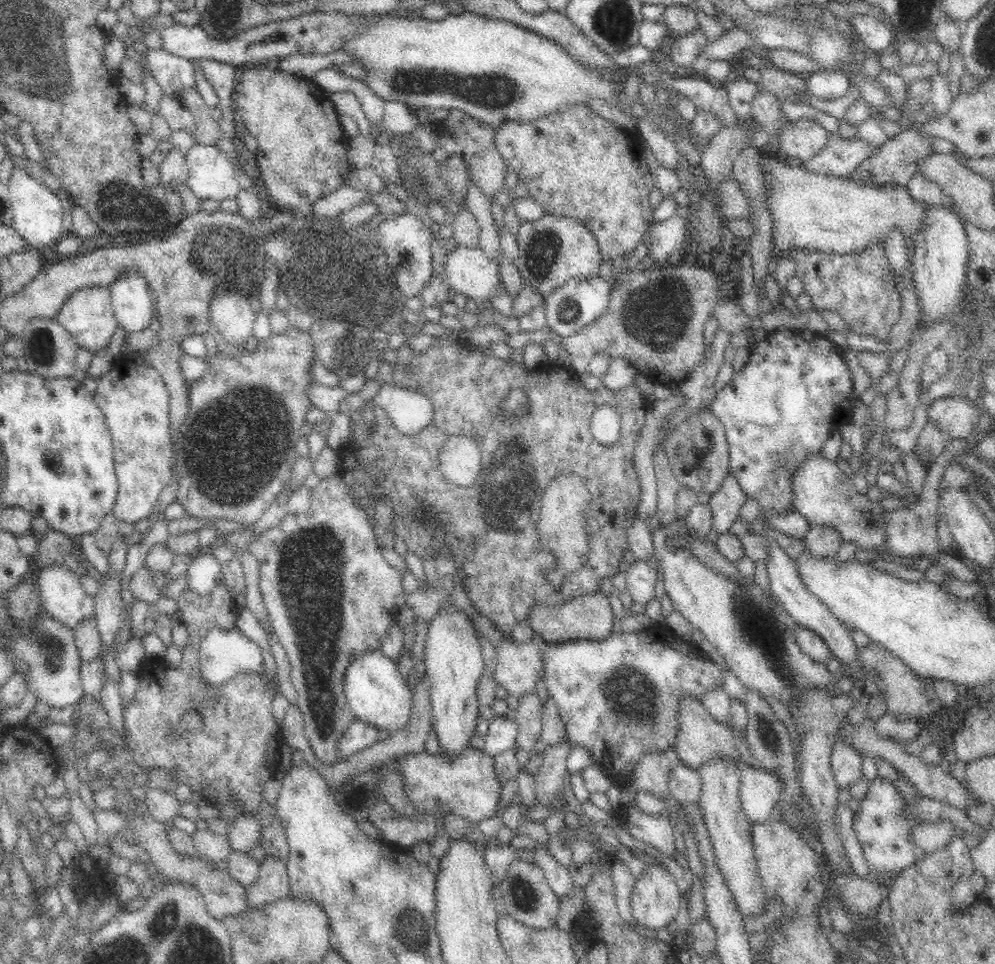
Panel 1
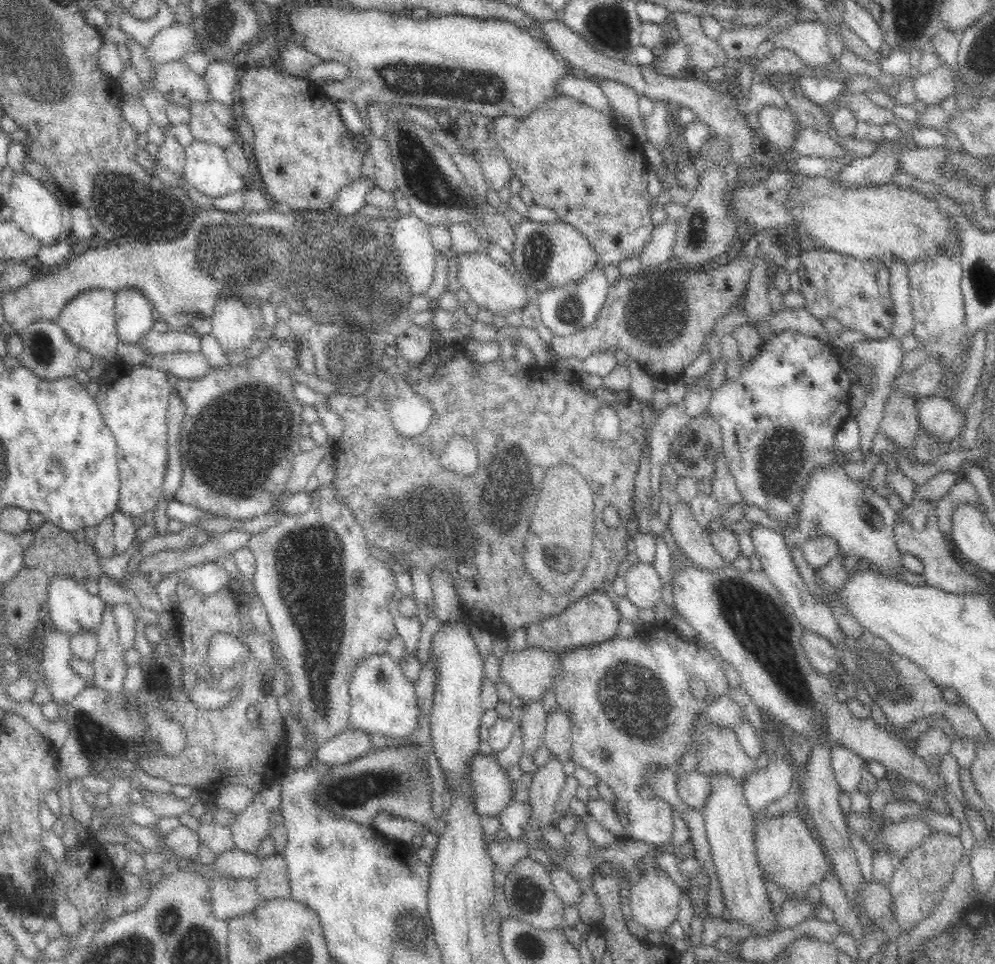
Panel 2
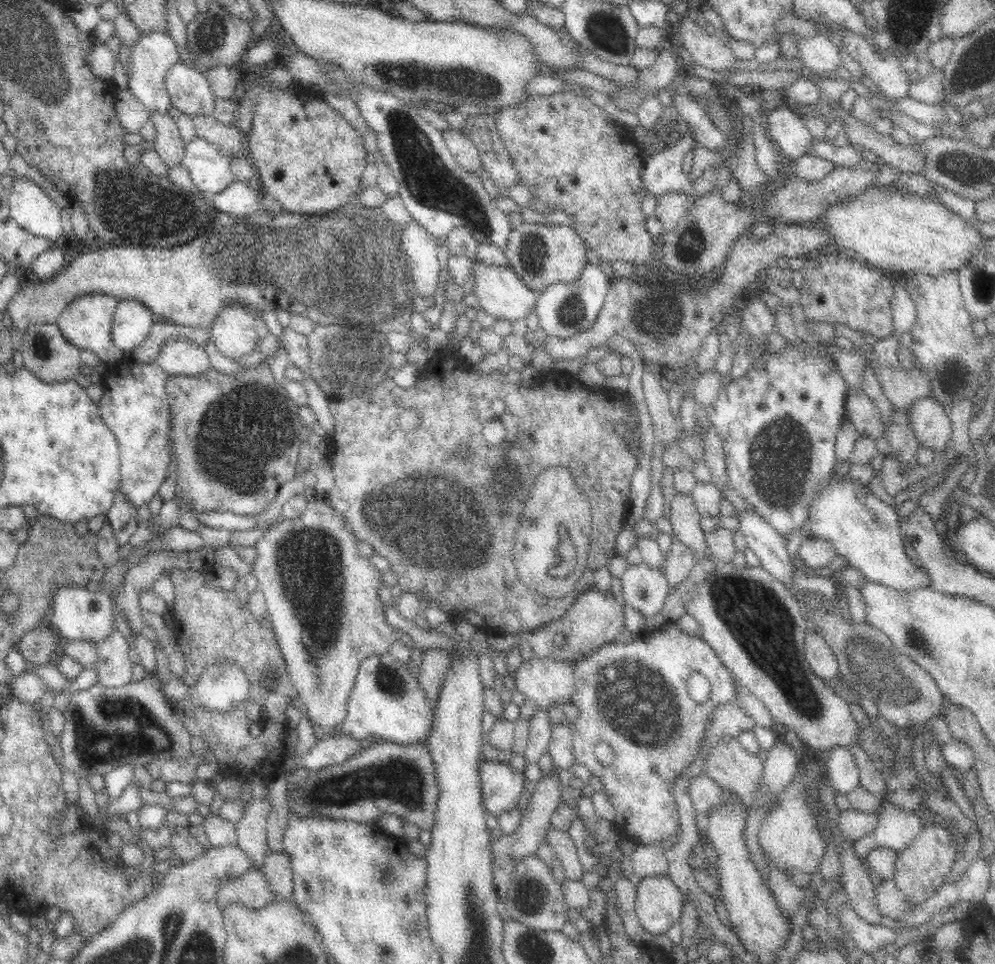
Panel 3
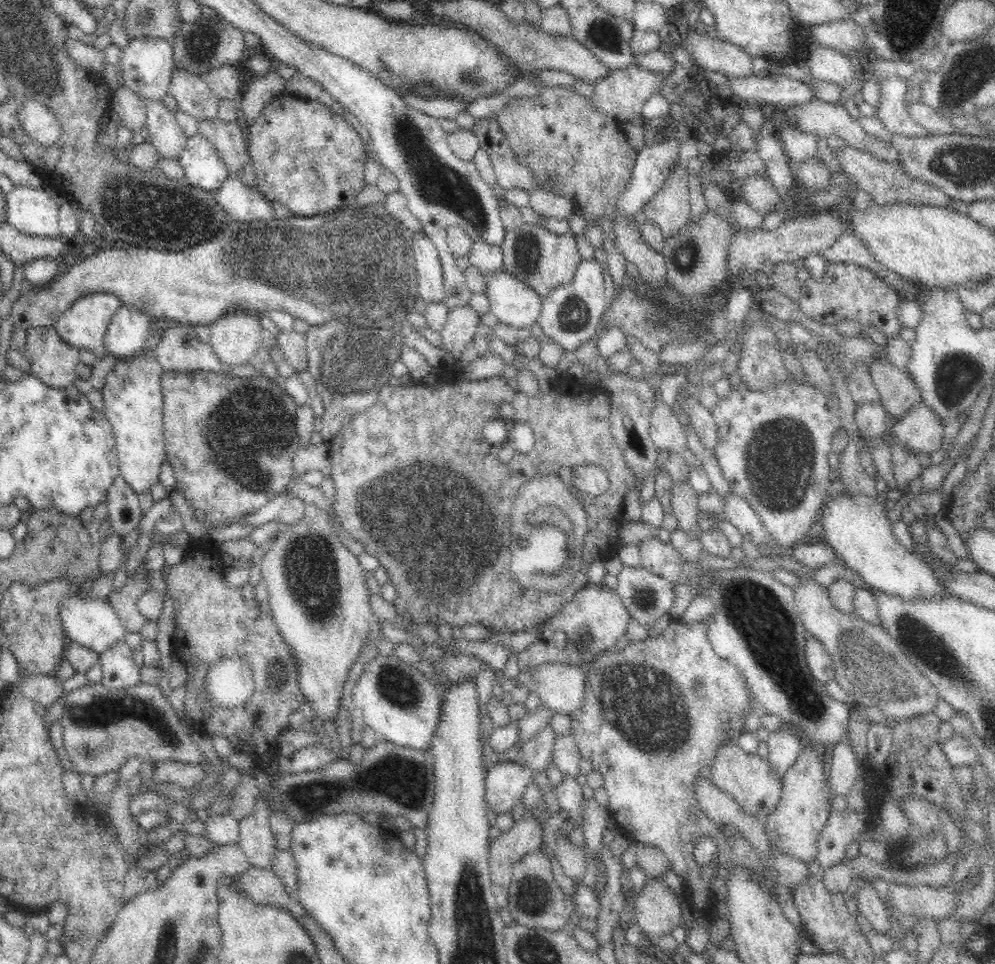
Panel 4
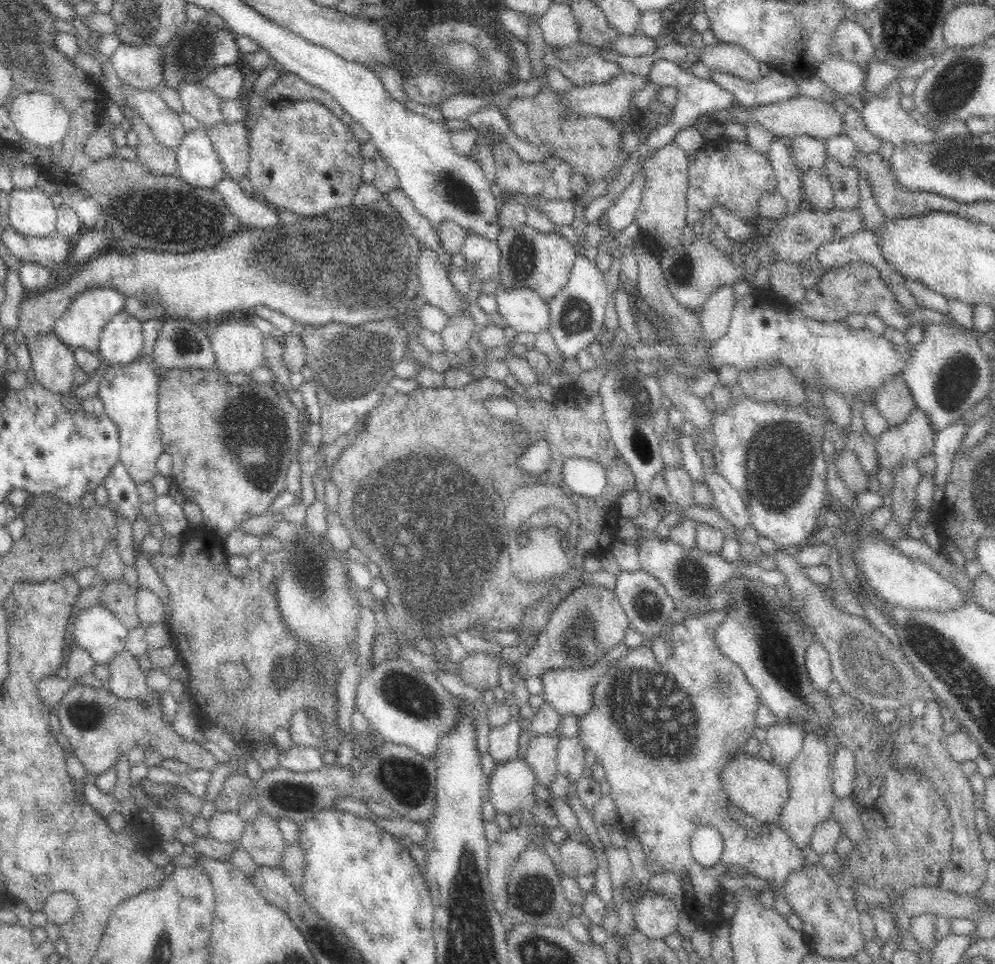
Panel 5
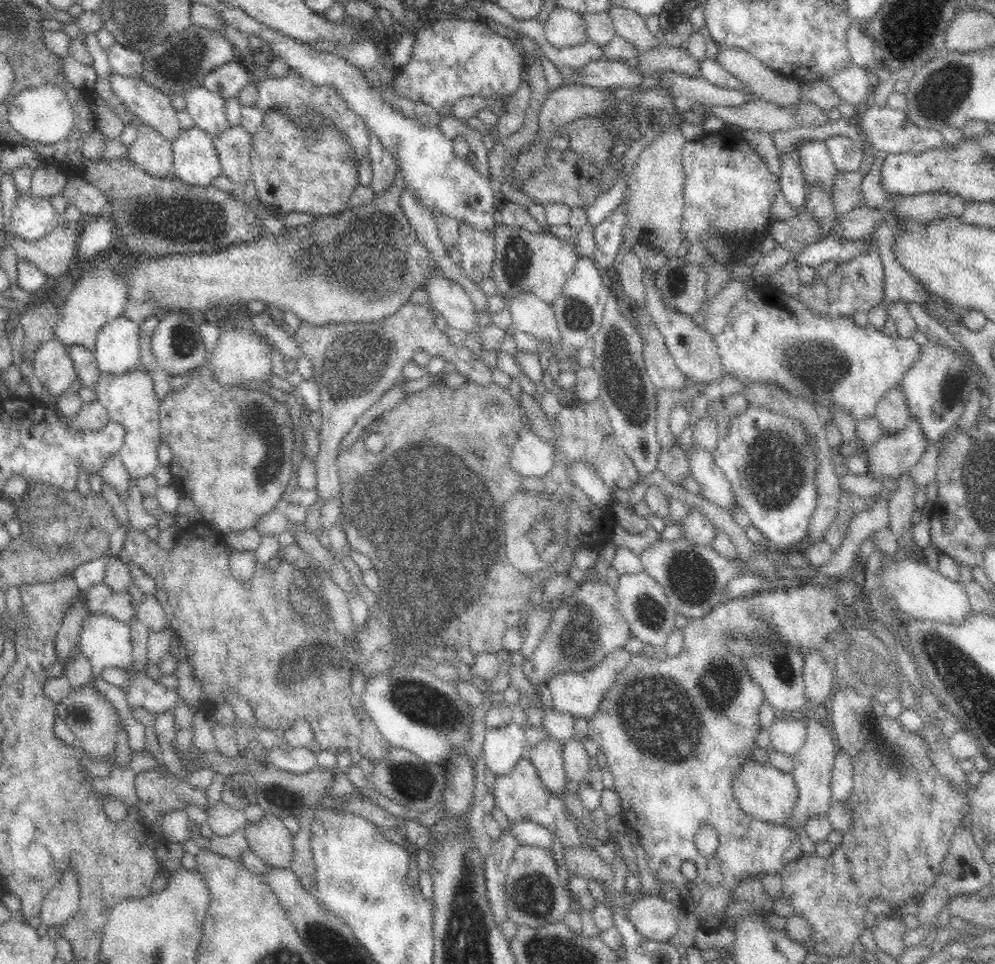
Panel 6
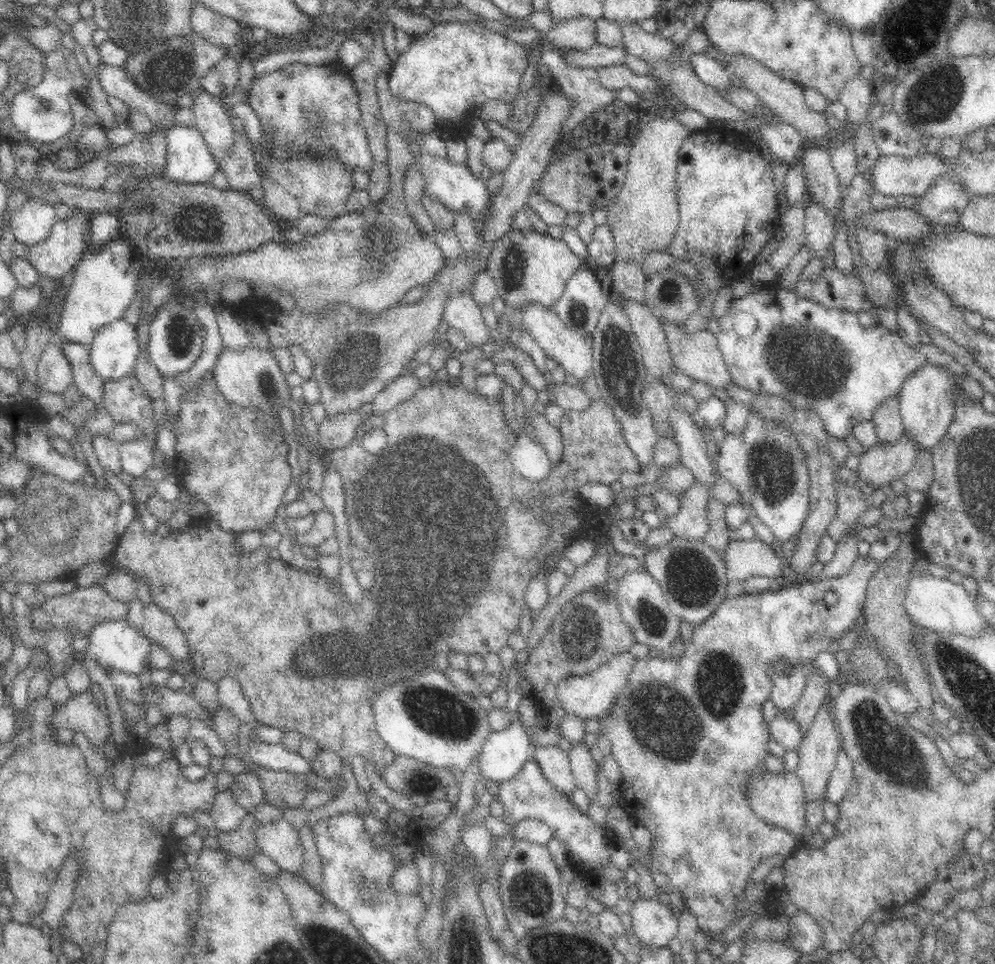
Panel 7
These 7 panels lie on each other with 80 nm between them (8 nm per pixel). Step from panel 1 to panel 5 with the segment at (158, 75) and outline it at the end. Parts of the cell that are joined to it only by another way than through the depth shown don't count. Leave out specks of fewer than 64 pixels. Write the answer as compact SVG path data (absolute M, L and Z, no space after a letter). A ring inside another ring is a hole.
M182 80L176 86L183 111L191 114L201 127L216 127L223 122L220 114L220 98L204 82Z

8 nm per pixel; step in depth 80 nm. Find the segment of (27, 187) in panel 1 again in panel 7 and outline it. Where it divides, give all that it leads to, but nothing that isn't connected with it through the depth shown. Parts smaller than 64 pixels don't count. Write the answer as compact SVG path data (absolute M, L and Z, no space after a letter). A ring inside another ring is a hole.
M28 199L11 214L11 226L15 238L20 244L32 246L48 236L58 220L55 208L45 199Z

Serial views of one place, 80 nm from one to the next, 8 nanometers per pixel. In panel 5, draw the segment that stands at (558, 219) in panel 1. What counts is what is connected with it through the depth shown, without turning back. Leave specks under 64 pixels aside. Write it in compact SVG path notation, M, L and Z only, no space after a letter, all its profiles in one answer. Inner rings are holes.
M522 225L520 228L502 229L497 240L499 251L501 252L501 261L499 272L495 280L502 283L504 287L527 287L536 293L540 298L549 301L553 296L558 294L560 289L564 289L570 280L572 267L576 262L577 251L574 245L558 233L544 233L530 225Z

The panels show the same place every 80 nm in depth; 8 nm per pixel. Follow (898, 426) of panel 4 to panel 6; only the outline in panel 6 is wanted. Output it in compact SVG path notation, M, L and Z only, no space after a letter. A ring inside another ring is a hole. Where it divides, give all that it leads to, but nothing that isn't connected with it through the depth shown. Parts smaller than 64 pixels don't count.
M910 416L902 430L894 434L883 434L868 451L868 469L873 479L890 477L898 479L911 471L920 461L930 440L925 437L920 422Z

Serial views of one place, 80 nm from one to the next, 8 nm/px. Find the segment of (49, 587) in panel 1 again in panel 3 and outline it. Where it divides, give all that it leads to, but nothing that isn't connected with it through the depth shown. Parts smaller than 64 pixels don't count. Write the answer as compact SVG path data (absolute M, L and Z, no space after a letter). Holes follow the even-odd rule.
M62 584L51 594L51 624L58 630L61 640L93 640L100 642L115 628L113 616L114 600L110 599L103 590L92 593L84 586Z

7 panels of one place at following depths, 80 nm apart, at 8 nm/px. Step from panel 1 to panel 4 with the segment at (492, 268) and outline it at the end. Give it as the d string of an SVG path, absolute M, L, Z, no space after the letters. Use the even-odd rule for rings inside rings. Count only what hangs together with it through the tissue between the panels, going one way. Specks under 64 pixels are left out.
M507 270L494 271L484 275L482 293L488 299L488 312L496 316L498 323L508 324L524 335L538 321L543 298Z

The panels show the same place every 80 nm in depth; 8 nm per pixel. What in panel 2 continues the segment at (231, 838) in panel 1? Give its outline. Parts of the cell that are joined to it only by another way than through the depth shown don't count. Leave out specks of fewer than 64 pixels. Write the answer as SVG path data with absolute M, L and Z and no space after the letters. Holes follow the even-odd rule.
M274 782L266 790L262 789L262 792L259 792L258 796L254 796L253 801L242 812L235 815L230 826L234 848L253 855L256 853L256 848L268 835L268 816L272 810L279 808L280 798L280 782Z

